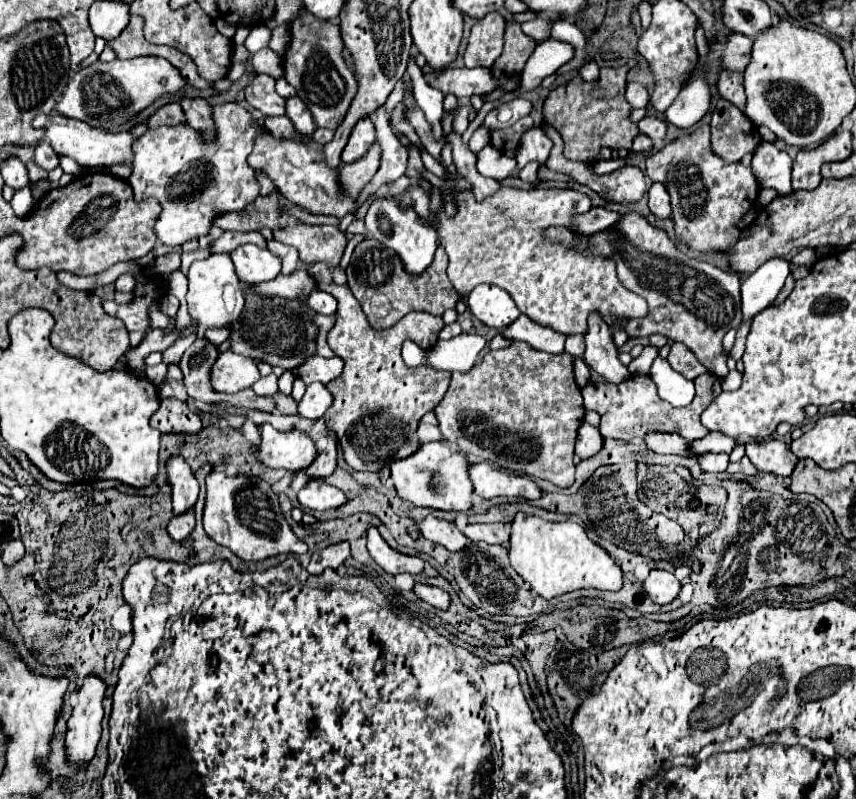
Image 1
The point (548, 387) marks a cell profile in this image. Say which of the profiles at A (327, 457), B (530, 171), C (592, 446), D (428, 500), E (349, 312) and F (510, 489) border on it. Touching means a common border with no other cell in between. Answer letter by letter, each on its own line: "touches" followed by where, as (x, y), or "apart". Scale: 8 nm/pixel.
A: apart
B: apart
C: touches (576, 440)
D: touches (455, 447)
E: touches (445, 394)
F: touches (504, 468)

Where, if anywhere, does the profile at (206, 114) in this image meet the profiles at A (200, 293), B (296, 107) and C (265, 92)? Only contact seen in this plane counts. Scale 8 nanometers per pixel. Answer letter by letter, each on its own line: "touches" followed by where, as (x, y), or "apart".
A: apart
B: apart
C: apart

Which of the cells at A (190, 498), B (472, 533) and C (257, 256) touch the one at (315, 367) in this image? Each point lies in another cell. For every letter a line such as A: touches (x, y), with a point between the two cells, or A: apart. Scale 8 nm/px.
A: apart
B: apart
C: apart

